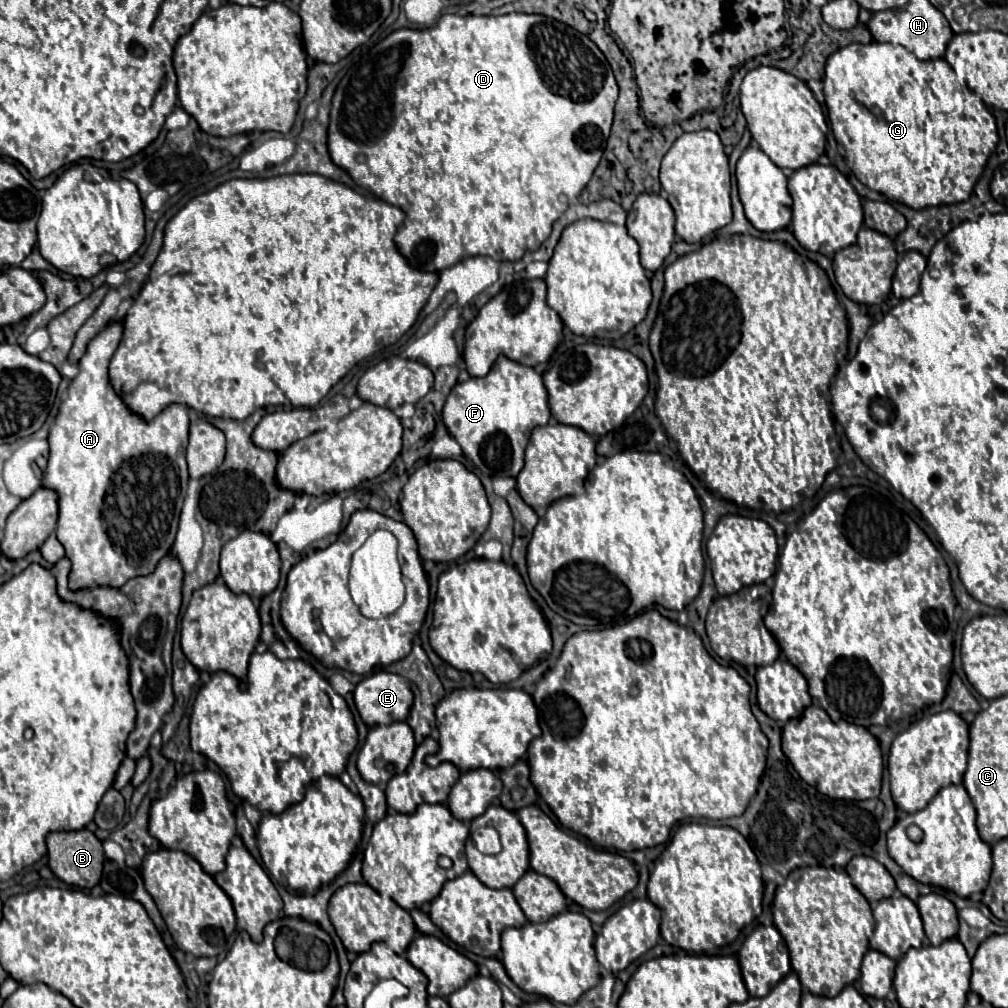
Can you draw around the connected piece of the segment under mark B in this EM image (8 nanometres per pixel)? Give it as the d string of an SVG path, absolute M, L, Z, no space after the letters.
M87 828L77 832L51 832L47 836L47 848L49 848L49 868L59 880L63 880L69 886L77 886L81 890L91 890L93 886L97 886L97 882L101 880L105 854L101 842L93 832L89 832Z

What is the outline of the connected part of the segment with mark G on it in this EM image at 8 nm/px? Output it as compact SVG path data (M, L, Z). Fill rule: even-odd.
M849 44L829 56L823 84L833 136L845 148L847 166L867 188L913 210L957 204L971 196L999 142L997 126L983 100L957 82L953 68L943 58L919 60L907 48L895 44Z

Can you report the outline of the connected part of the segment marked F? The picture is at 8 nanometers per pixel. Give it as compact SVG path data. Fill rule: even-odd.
M499 356L483 378L469 378L453 388L443 408L443 422L463 454L477 470L489 476L515 478L523 468L523 452L533 428L545 426L551 412L541 374L533 368Z

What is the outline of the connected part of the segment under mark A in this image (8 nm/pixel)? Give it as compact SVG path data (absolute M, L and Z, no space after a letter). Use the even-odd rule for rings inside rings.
M113 322L89 342L79 360L79 374L69 384L67 400L59 406L59 416L49 430L51 454L49 472L45 470L43 476L43 488L51 488L59 496L55 536L65 548L65 558L71 560L71 590L97 586L121 588L131 578L149 576L173 546L181 506L187 494L187 406L171 404L151 422L145 422L141 416L127 410L109 384L109 360L121 342L121 334L123 324Z

